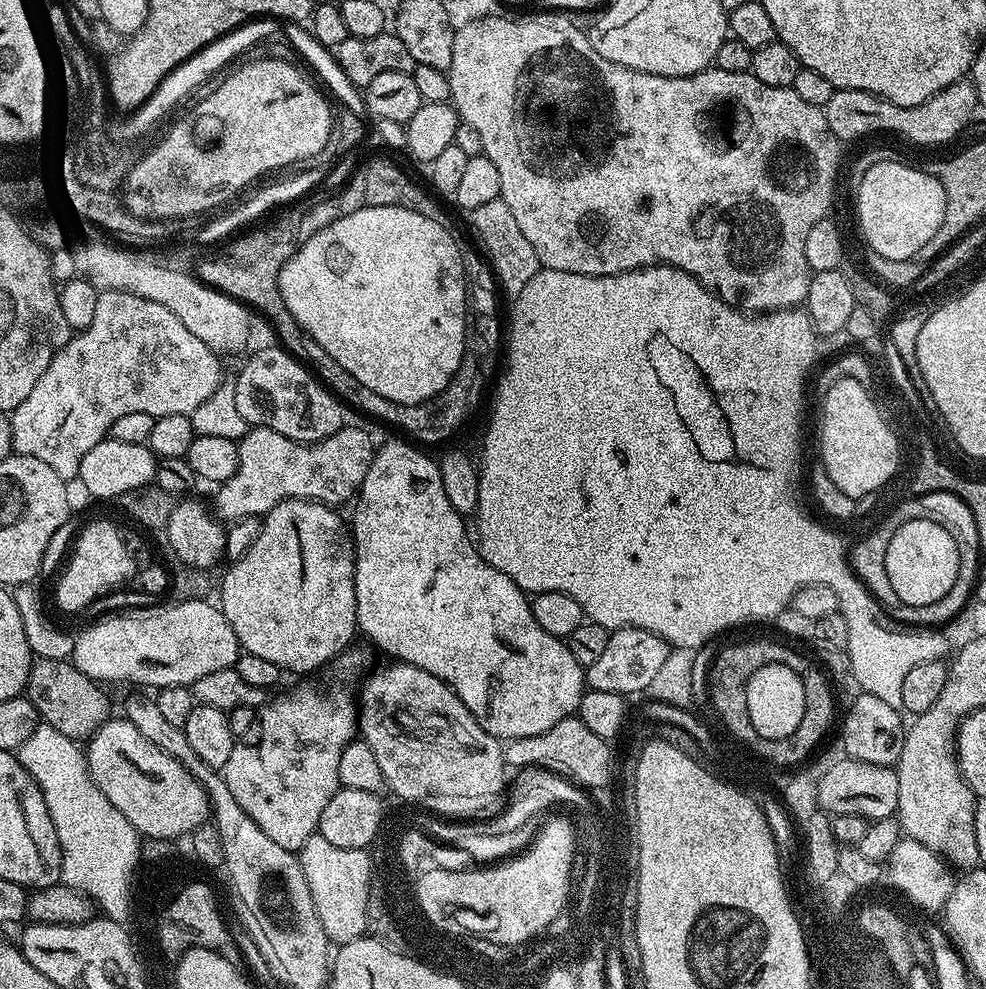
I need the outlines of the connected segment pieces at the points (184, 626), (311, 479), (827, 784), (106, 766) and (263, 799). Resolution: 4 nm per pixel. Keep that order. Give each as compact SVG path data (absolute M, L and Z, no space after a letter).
M207 599L160 603L164 602L153 603L153 608L112 612L75 633L71 662L94 681L130 680L145 684L148 690L191 686L214 670L235 665L242 649L230 622L215 603Z
M345 426L339 428L333 436L319 440L316 444L299 444L269 428L249 427L243 440L239 441L240 461L234 478L215 489L216 504L214 511L221 521L235 522L247 516L268 515L269 510L278 506L278 502L289 498L301 500L318 500L329 506L341 506L359 493L362 482L366 478L366 470L370 470L374 443L360 428Z
M840 758L840 761L829 763L828 769L822 775L818 786L816 798L818 804L827 812L828 816L841 816L842 814L858 814L866 821L881 820L887 816L895 817L898 806L898 774L895 767L874 766L870 762Z
M109 718L86 744L88 772L92 781L114 802L114 806L134 826L141 837L149 840L173 840L187 837L209 819L210 805L206 790L192 777L190 770L158 750L128 720Z
M296 688L293 692L284 692L281 696L276 696L260 705L256 713L256 721L254 726L250 726L250 730L246 730L246 734L238 737L234 750L230 750L230 758L225 762L222 769L224 773L224 781L226 786L230 786L230 794L234 794L234 799L238 802L238 806L242 806L242 810L246 810L246 814L250 814L250 818L254 818L254 822L258 822L258 830L262 830L262 834L267 834L274 842L278 842L278 846L282 846L286 850L299 853L300 848L306 842L306 838L317 835L320 819L322 818L322 810L326 810L330 798L334 798L336 791L341 788L340 779L338 778L338 764L342 759L342 750L346 750L346 746L358 736L358 708L355 703L348 701L348 696L344 692L323 692L320 688Z

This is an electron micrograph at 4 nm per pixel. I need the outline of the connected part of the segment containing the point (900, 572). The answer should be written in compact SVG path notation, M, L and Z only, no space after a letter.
M911 520L890 538L886 546L886 578L894 586L894 594L910 606L930 606L943 598L958 578L958 546L948 529L938 522Z

